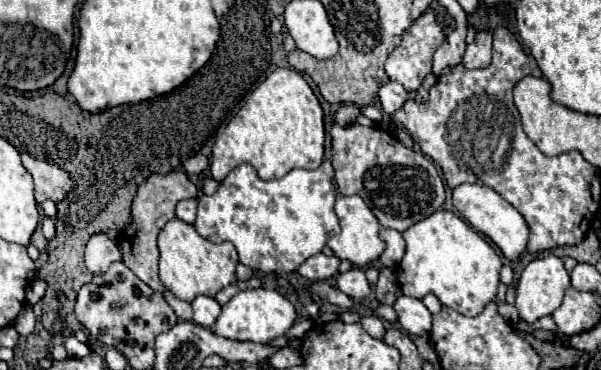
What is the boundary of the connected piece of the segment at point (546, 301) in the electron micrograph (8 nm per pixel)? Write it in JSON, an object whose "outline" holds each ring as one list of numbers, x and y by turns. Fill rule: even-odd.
{"outline":[[549,253,543,257,533,259,525,269,523,269,523,277,519,277,517,281,517,297,515,297,515,307,521,315,521,319,525,321,537,321,543,315,551,315,561,303,563,303,563,293,565,289,571,285,569,281,569,273,563,267,563,259]]}

